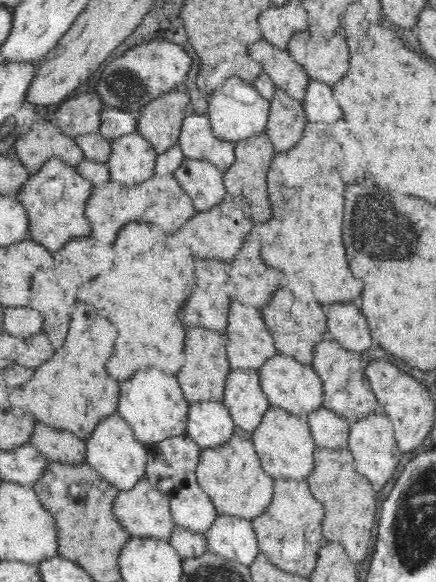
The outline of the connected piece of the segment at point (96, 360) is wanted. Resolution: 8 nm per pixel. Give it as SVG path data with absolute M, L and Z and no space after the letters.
M77 303L64 345L43 365L33 369L33 379L23 387L29 395L27 401L31 401L31 413L39 422L57 430L73 432L84 440L101 418L118 412L119 385L115 385L115 381L105 369L107 359L113 353L115 337L117 331L107 319L103 335L103 317L99 317L95 307L87 303Z

